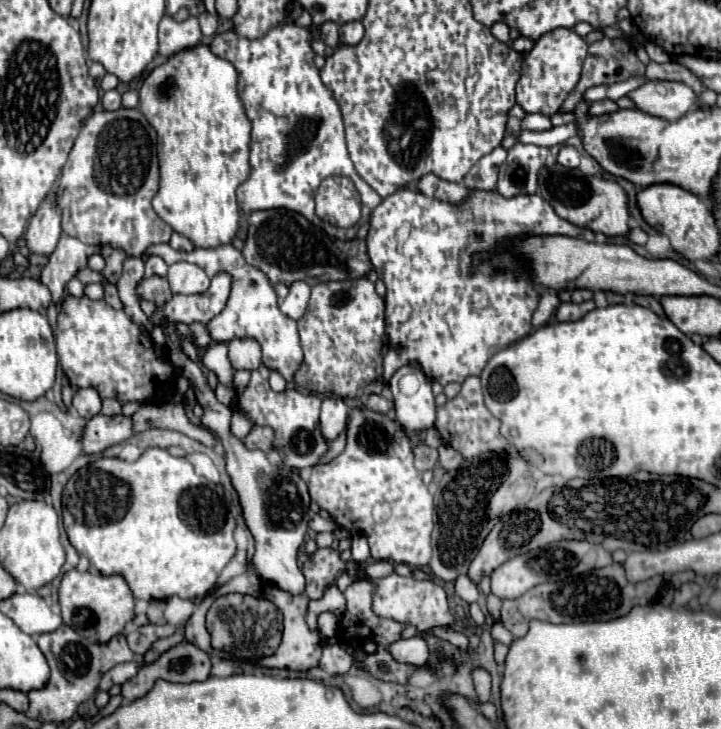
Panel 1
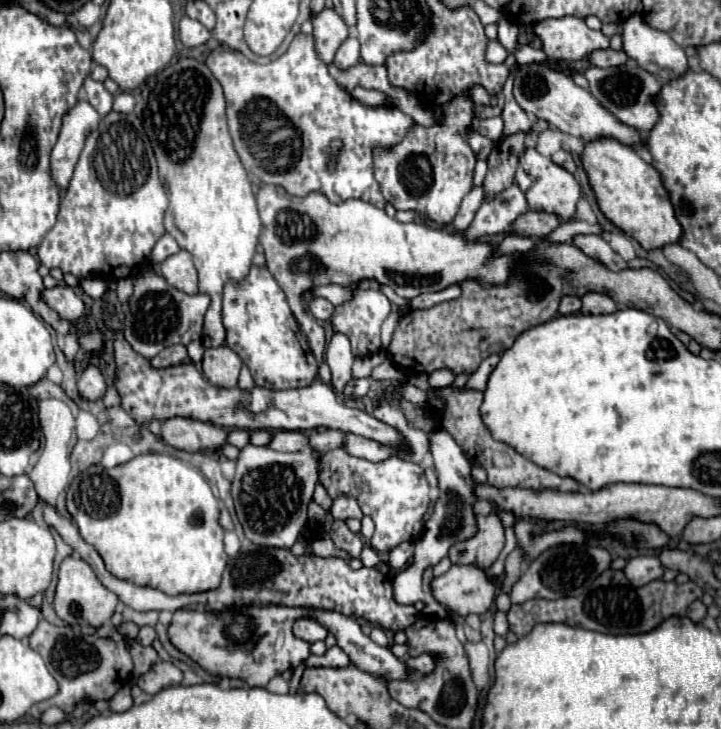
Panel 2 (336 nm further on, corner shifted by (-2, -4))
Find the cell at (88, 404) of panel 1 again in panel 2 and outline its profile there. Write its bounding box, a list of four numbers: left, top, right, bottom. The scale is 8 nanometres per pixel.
[77,366,107,400]

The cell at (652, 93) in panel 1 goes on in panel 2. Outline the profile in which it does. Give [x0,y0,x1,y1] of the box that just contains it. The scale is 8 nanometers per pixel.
[585,60,663,132]

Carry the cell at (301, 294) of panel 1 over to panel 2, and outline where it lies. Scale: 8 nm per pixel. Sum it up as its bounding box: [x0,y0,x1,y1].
[309,298,333,320]

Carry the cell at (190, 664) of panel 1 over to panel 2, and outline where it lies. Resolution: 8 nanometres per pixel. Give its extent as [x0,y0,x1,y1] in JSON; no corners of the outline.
[137,660,183,694]

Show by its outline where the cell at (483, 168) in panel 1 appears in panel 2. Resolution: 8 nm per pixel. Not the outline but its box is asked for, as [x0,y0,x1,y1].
[453,186,485,232]

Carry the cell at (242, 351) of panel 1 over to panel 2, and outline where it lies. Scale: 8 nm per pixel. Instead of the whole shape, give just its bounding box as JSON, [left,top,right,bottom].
[203,346,243,388]

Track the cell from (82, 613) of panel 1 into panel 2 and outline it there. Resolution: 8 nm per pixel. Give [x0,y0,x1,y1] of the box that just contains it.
[55,556,119,628]

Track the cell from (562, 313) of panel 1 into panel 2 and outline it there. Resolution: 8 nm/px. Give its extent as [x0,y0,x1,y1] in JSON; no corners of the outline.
[581,292,617,314]

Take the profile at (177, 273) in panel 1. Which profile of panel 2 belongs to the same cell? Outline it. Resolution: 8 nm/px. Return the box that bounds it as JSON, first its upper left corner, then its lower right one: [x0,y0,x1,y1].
[161,250,197,294]

